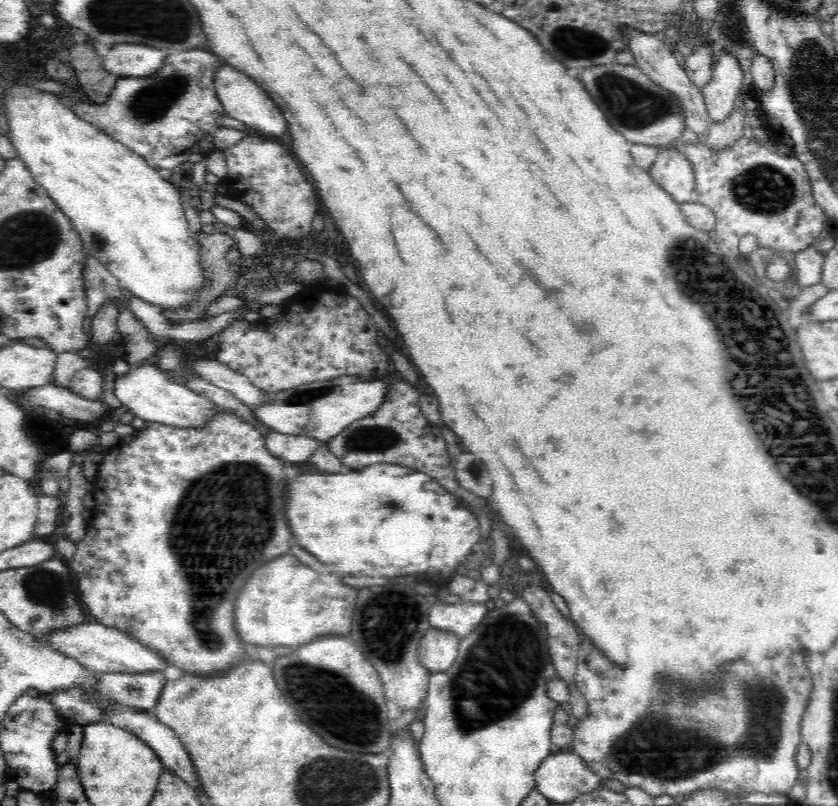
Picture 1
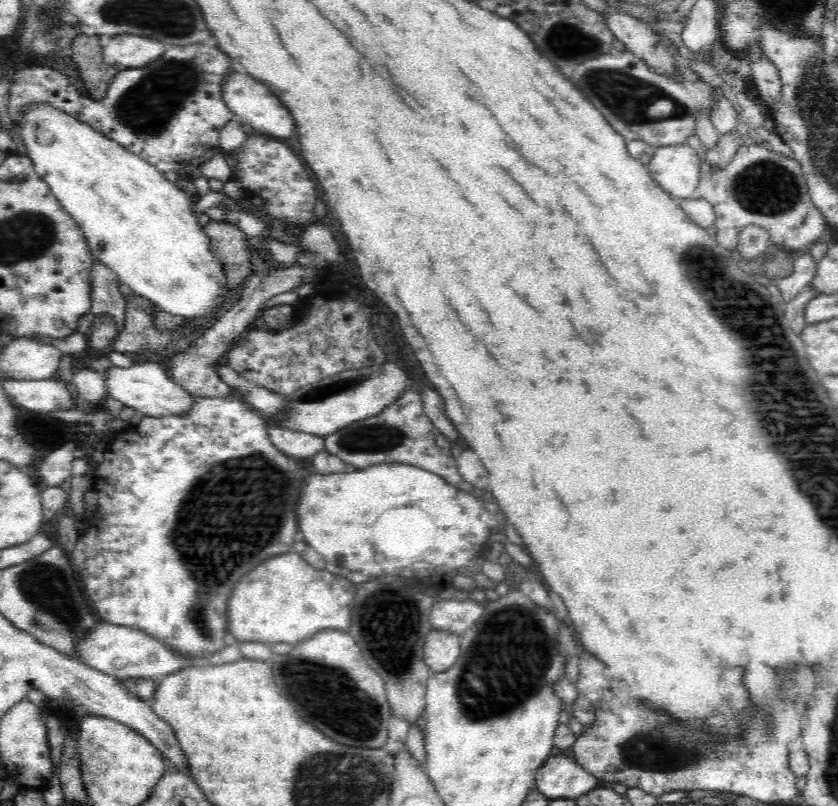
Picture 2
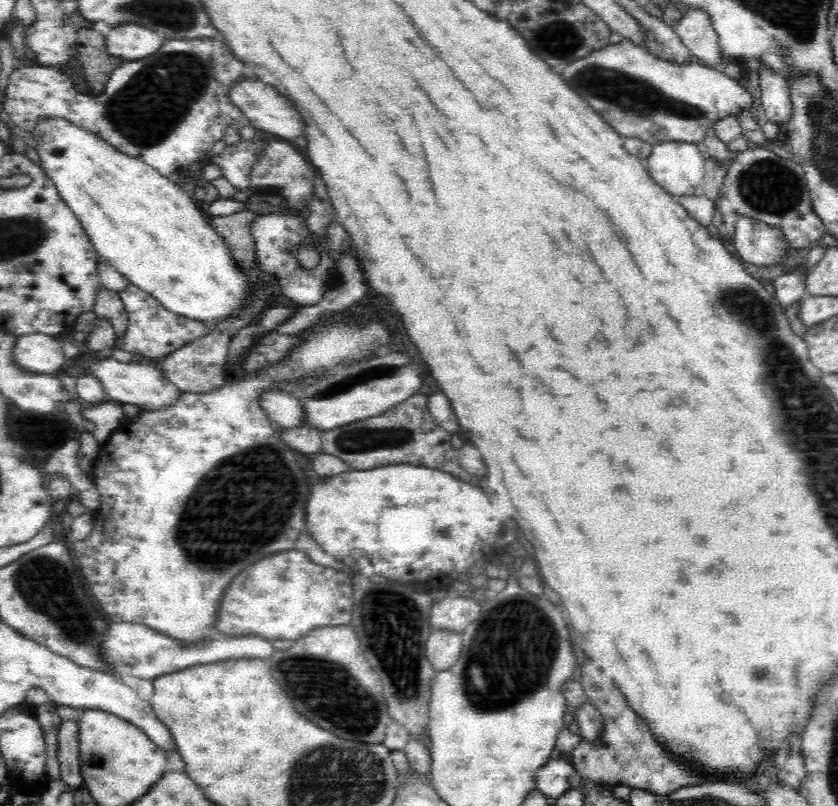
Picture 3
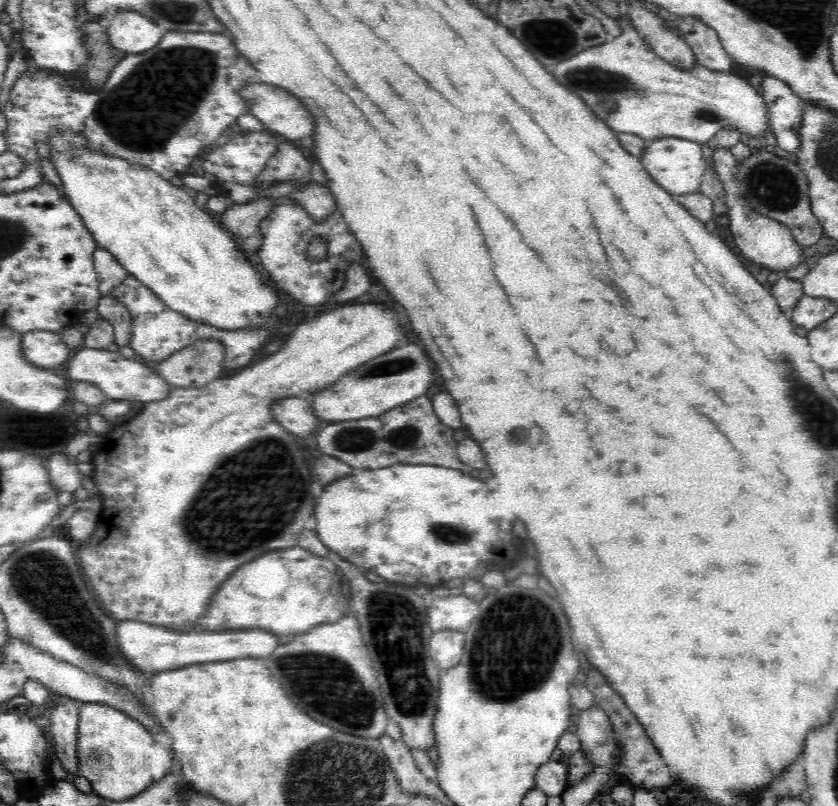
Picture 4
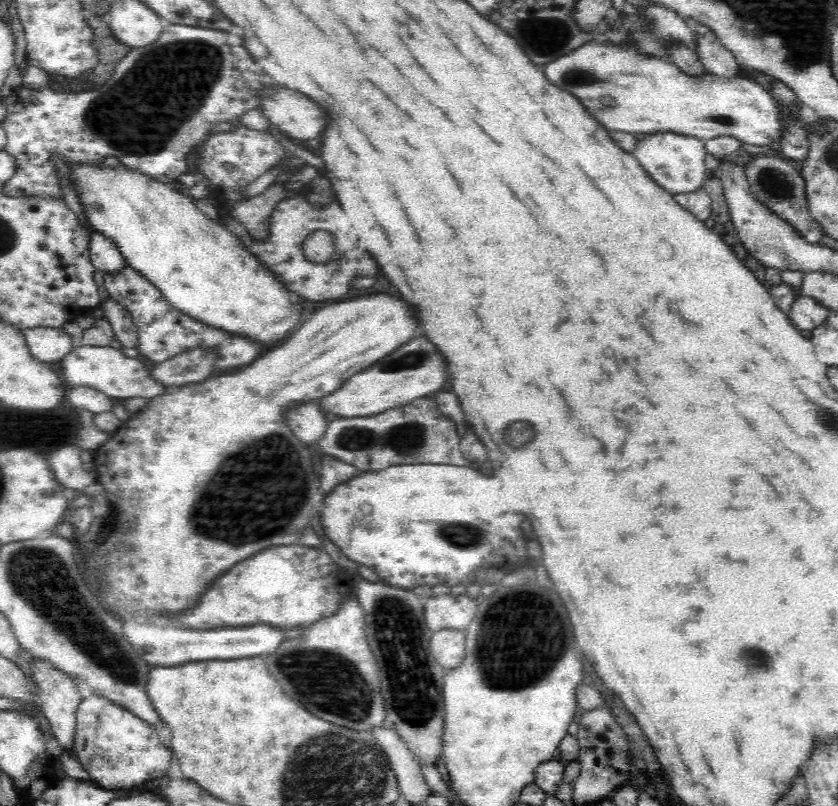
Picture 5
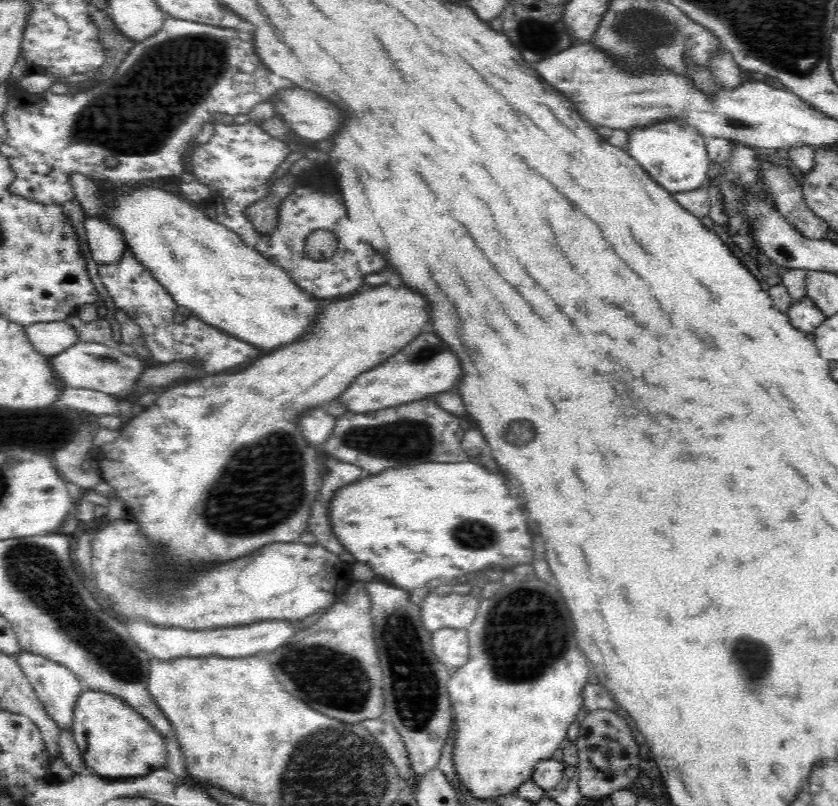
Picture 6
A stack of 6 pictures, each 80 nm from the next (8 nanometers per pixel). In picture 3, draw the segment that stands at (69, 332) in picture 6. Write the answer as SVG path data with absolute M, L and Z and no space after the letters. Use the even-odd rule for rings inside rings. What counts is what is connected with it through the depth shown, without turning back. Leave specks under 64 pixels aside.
M34 333L17 337L12 359L16 365L30 373L45 375L58 374L67 362L62 342L53 336Z

